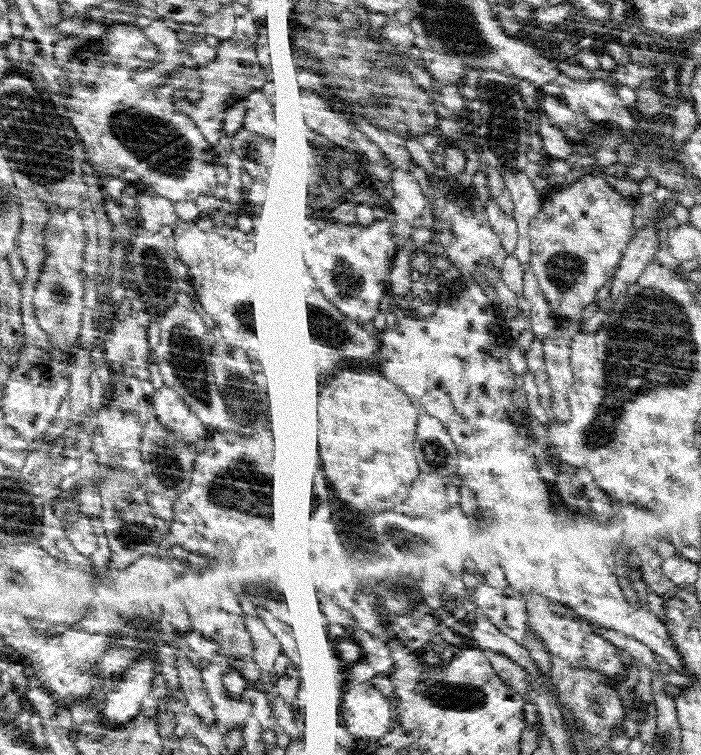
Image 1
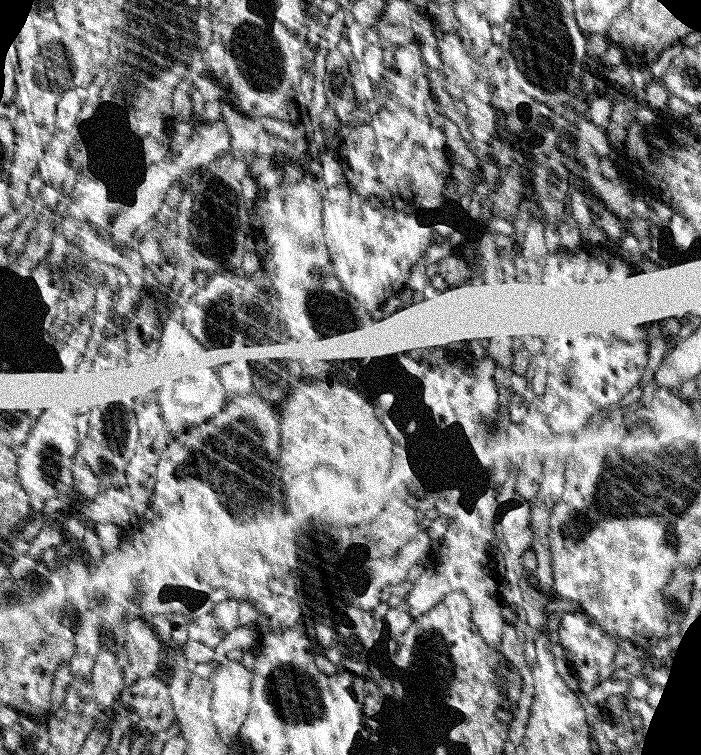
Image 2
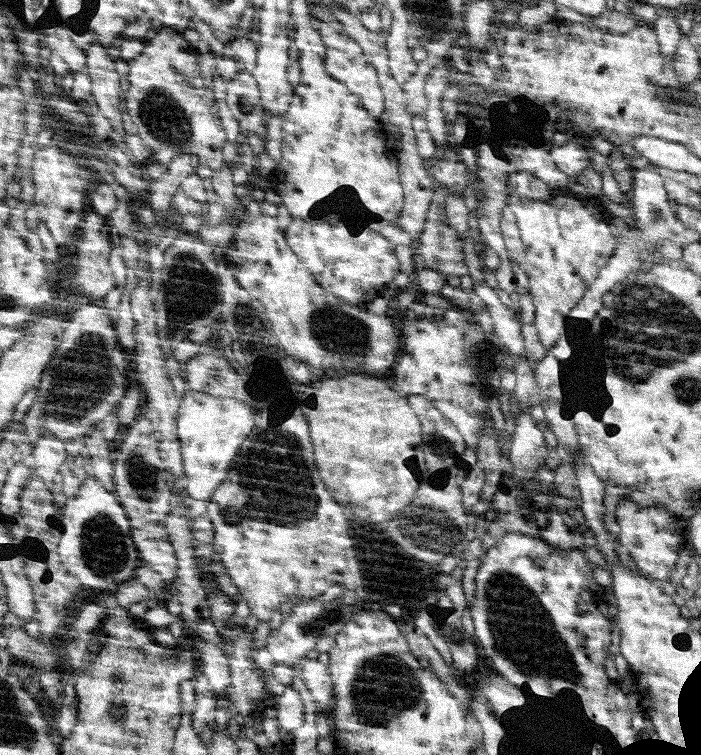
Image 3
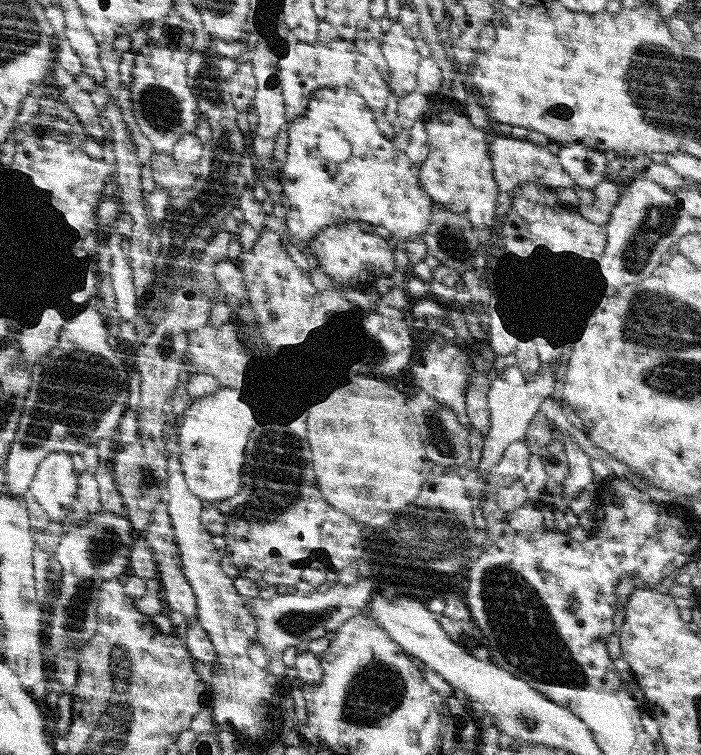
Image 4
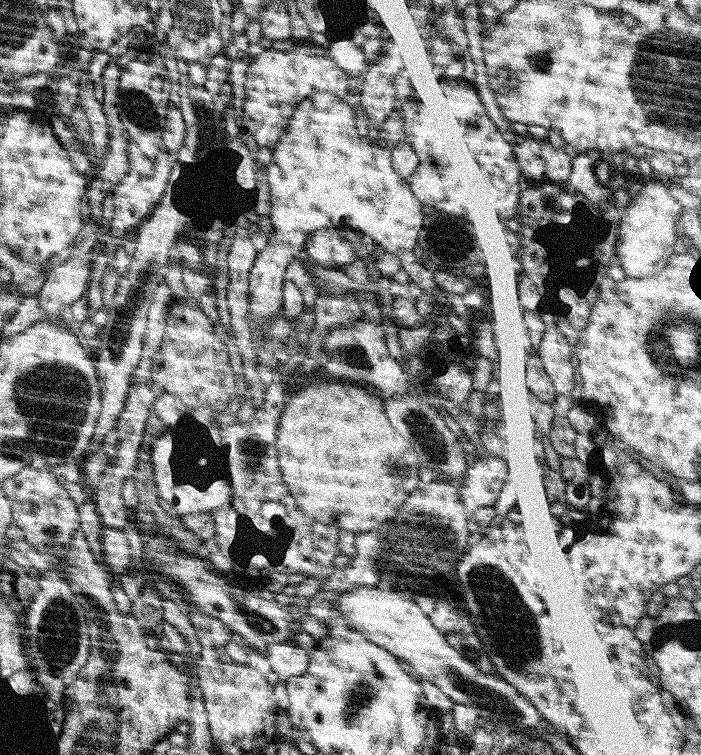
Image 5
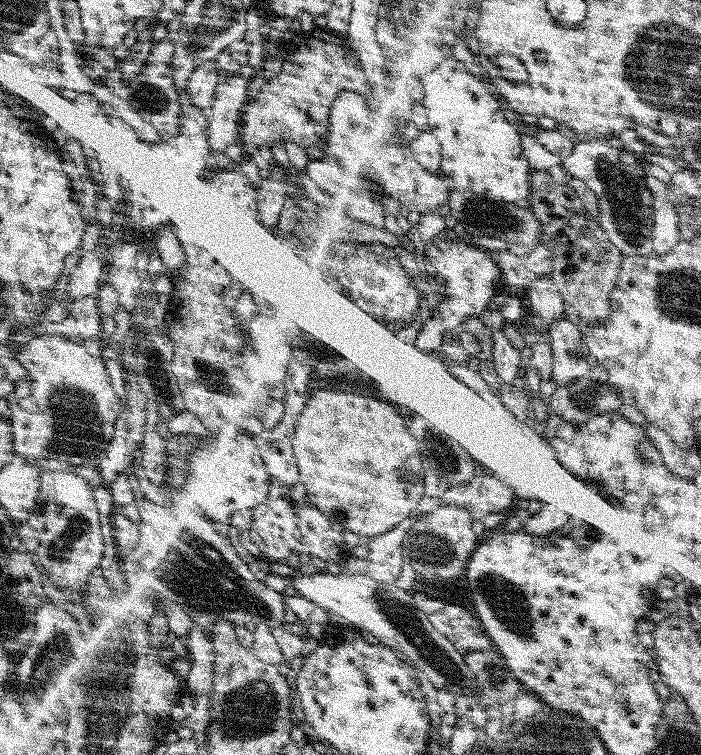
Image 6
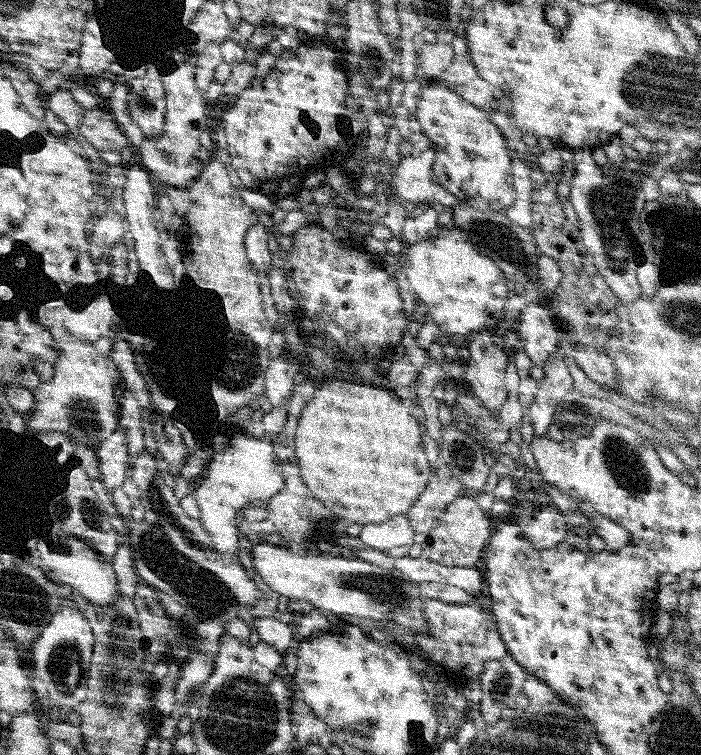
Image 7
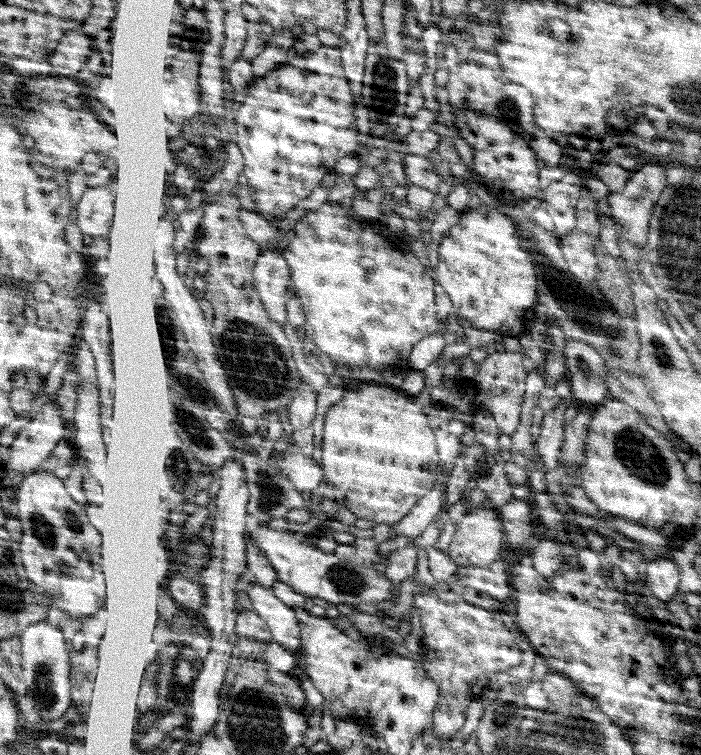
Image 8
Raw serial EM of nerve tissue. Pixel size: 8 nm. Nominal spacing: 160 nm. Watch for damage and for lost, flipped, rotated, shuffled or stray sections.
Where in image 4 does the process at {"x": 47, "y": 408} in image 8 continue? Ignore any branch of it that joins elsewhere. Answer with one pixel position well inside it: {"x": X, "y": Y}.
{"x": 9, "y": 534}

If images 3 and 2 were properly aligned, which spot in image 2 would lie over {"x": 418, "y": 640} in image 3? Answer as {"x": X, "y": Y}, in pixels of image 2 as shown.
{"x": 331, "y": 655}

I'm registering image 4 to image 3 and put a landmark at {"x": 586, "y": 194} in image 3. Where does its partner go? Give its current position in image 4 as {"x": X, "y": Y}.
{"x": 586, "y": 194}

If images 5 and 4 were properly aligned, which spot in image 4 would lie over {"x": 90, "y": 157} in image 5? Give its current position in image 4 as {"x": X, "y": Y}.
{"x": 103, "y": 153}

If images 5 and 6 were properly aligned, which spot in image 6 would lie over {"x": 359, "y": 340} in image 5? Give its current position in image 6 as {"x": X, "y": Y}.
{"x": 395, "y": 311}

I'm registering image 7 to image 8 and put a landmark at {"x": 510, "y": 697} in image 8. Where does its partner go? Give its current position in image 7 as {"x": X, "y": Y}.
{"x": 495, "y": 696}

